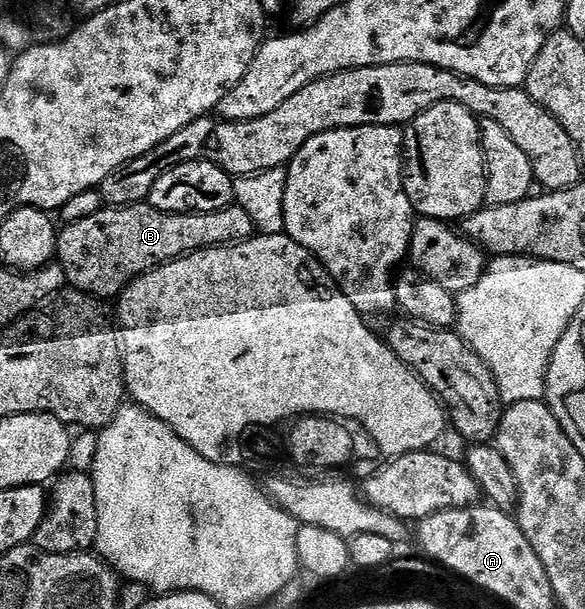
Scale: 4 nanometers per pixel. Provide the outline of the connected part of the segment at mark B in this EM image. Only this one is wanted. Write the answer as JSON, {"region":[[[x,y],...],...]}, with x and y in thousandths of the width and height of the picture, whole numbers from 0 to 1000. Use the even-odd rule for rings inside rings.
{"region":[[[251,332],[214,335],[209,342],[176,338],[156,358],[142,358],[126,368],[111,368],[97,383],[96,432],[108,437],[111,458],[120,475],[164,486],[174,496],[205,488],[226,460],[248,453],[274,433],[289,433],[308,420],[325,420],[328,414],[344,414],[349,407],[390,407],[395,401],[414,401],[432,392],[436,373],[427,351],[422,351],[403,332],[373,348],[332,351],[299,351],[265,345]]]}

